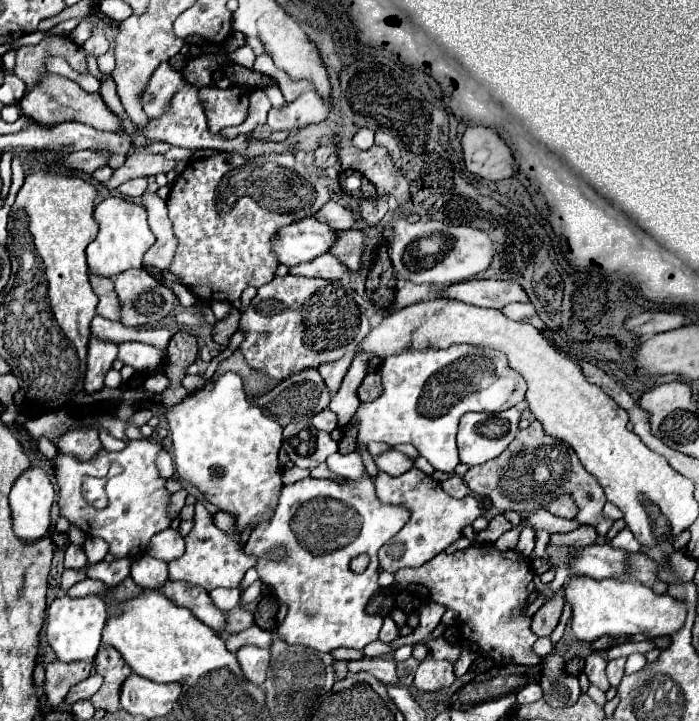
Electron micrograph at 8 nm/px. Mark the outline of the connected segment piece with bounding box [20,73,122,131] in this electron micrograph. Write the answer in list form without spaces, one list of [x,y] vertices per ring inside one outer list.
[[[46,73],[42,75],[42,79],[34,85],[34,89],[20,101],[22,111],[26,111],[26,115],[30,115],[32,119],[36,119],[38,123],[64,123],[64,121],[80,121],[86,123],[94,129],[102,129],[102,131],[122,131],[118,117],[108,111],[108,107],[104,105],[102,97],[96,93],[86,93],[80,89],[78,83],[64,79],[56,73]]]

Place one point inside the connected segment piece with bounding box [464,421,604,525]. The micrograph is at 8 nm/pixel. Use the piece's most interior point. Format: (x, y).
(536, 468)

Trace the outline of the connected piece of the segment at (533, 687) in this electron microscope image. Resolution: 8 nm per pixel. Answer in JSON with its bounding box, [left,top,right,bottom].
[516,683,542,703]

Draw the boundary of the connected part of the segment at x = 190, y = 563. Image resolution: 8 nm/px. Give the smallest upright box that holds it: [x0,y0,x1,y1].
[170,501,256,591]

